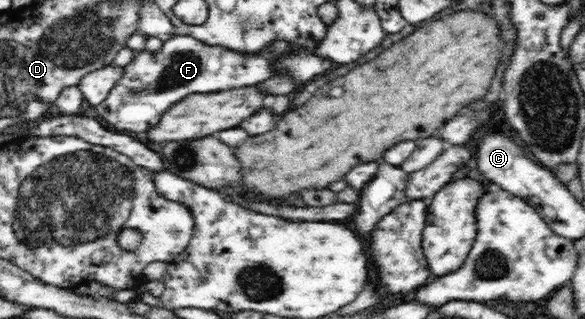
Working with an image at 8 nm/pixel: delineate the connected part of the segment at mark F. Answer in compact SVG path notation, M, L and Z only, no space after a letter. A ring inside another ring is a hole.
M176 35L164 40L156 51L148 51L148 49L134 51L132 60L123 67L123 73L108 96L105 96L105 99L94 107L94 110L112 128L124 130L124 133L134 132L136 136L138 132L147 132L148 128L152 128L152 124L156 124L156 120L160 120L160 112L164 112L164 108L170 108L184 96L206 95L234 88L255 86L259 82L264 82L273 74L273 68L271 68L273 62L283 57L284 52L288 52L288 43L285 43L284 40L272 44L272 47L264 48L260 52L254 52L254 55L246 55L242 52L228 51L224 47L207 45L191 36Z

